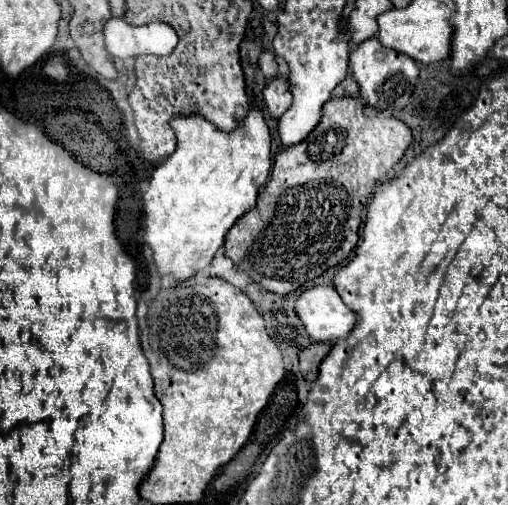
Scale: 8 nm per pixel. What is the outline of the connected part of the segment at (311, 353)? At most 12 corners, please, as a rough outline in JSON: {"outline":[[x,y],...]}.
{"outline":[[312,343],[300,351],[300,371],[308,381],[318,369],[330,343]]}

